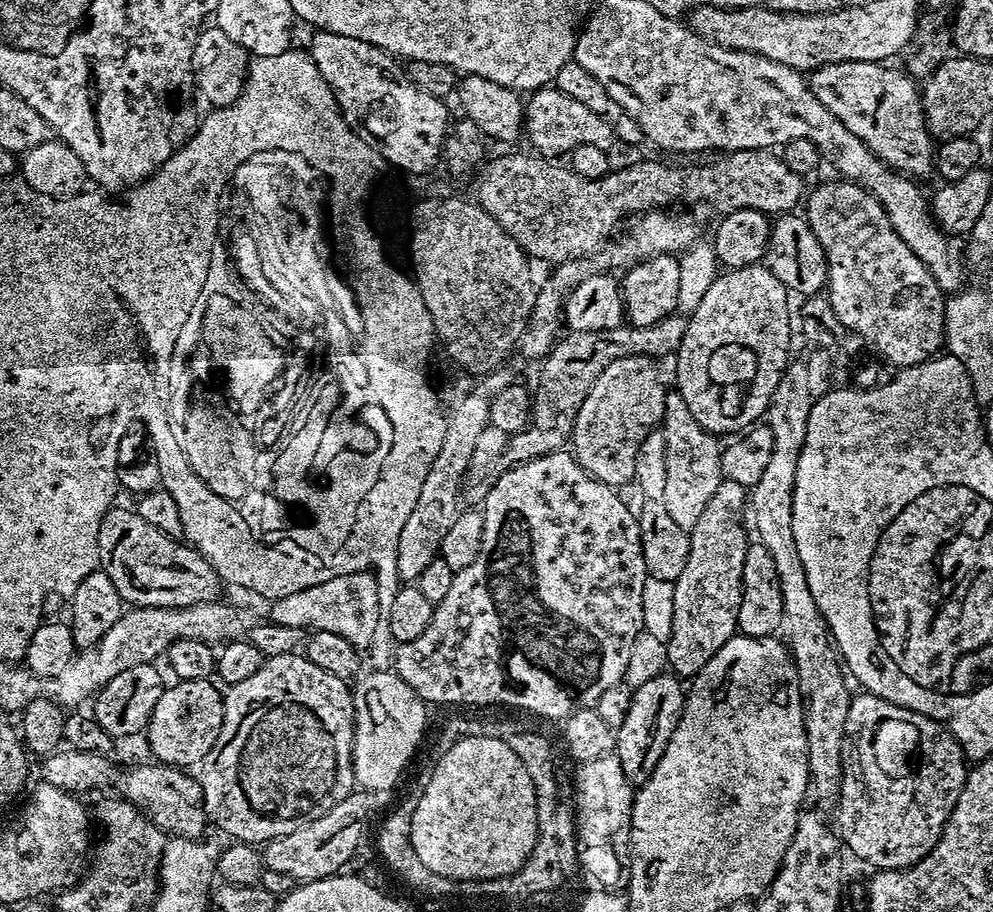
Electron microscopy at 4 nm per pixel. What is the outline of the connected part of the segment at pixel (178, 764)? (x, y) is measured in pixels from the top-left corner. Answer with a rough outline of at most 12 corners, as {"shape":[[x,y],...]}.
{"shape":[[211,679],[165,687],[146,729],[165,766],[188,770],[222,730]]}

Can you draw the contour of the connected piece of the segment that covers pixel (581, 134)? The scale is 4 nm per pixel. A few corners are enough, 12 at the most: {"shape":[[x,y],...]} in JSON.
{"shape":[[555,86],[527,97],[522,128],[545,158],[611,153],[616,129]]}

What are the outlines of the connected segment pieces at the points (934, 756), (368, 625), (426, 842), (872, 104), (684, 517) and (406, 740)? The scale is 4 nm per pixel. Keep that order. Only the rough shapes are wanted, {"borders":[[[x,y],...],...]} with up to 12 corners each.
{"borders":[[[848,701],[834,809],[869,869],[934,846],[968,776],[940,721]],[[352,572],[273,601],[276,625],[366,650],[382,618],[375,575]],[[462,738],[419,793],[410,842],[448,880],[503,880],[536,845],[507,740]],[[879,61],[808,87],[893,171],[934,166],[919,85]],[[664,396],[666,514],[691,530],[721,484],[721,445]],[[395,671],[352,688],[350,772],[359,789],[397,784],[428,708]]]}

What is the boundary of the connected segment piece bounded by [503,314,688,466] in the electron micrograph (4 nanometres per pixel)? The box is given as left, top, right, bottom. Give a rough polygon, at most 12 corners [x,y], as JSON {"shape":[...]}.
{"shape":[[687,319],[569,331],[539,365],[532,415],[505,465],[571,441],[598,374],[618,358],[671,357]]}

